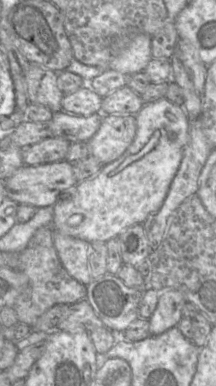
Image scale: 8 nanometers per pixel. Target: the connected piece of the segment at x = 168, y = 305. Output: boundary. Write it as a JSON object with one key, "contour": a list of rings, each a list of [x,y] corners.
{"contour":[[[176,289],[160,292],[155,311],[149,320],[150,335],[157,336],[178,325],[182,308],[186,303],[184,296]]]}

